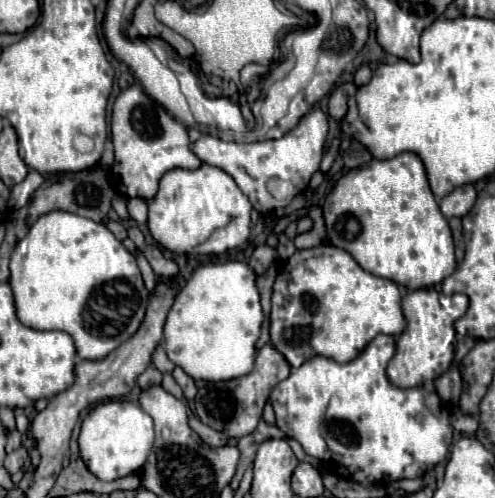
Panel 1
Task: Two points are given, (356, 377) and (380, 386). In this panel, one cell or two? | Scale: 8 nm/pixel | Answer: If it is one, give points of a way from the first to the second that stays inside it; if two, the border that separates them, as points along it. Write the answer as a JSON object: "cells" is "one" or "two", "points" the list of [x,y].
{"cells":"one","points":[[378,375]]}

